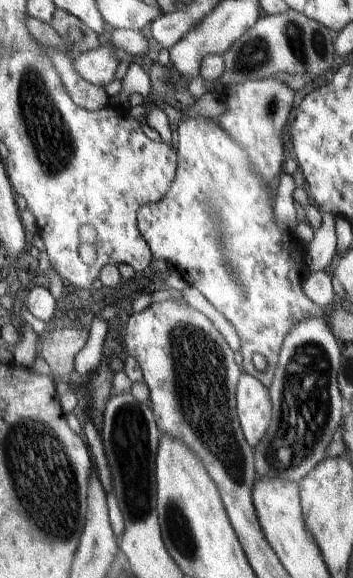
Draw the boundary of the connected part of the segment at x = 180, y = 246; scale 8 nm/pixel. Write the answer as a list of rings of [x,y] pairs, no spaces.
[[[183,114],[179,122],[176,137],[178,137],[177,150],[177,168],[170,189],[160,201],[144,204],[137,213],[137,228],[146,240],[151,249],[151,254],[160,262],[161,265],[172,263],[176,271],[186,281],[188,286],[195,287],[202,295],[236,328],[242,347],[246,341],[257,341],[258,348],[254,353],[260,353],[266,357],[268,367],[265,372],[256,373],[256,379],[270,387],[273,382],[275,369],[279,360],[279,353],[285,337],[291,332],[291,329],[306,318],[315,318],[324,315],[324,311],[319,305],[316,305],[302,290],[302,282],[307,276],[304,263],[304,247],[300,240],[290,232],[278,227],[275,222],[273,210],[274,201],[270,195],[269,187],[262,181],[262,178],[254,171],[246,150],[242,149],[217,123],[217,121],[197,115],[187,116]]]

